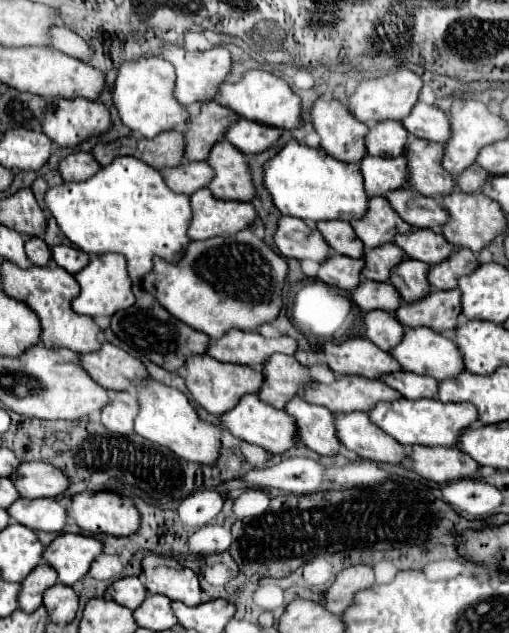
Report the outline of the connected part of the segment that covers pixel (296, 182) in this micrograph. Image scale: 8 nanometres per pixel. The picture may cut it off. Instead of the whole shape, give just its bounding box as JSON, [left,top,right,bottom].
[265,140,369,220]

